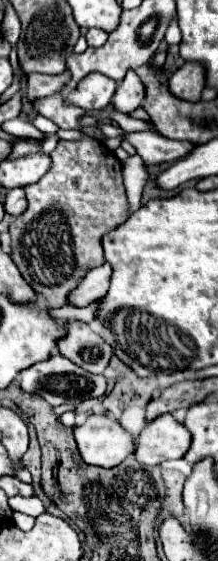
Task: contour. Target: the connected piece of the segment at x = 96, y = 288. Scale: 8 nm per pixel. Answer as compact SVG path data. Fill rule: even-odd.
M103 263L101 267L95 267L93 271L89 271L81 283L81 287L71 295L73 303L77 303L77 307L85 307L101 297L105 297L105 293L109 291L109 279L111 279L111 265Z

